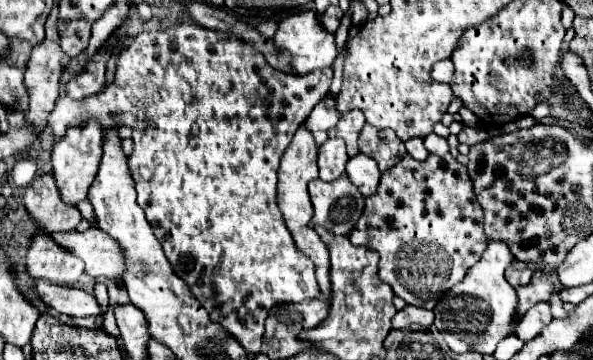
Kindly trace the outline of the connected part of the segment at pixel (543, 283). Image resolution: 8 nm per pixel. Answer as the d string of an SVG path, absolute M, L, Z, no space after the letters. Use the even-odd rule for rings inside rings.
M538 269L538 271L534 271L532 281L526 287L516 289L518 305L520 305L520 317L532 305L536 305L540 301L550 301L550 297L554 293L560 293L562 289L564 289L564 285L560 283L556 271L552 271L552 269Z

